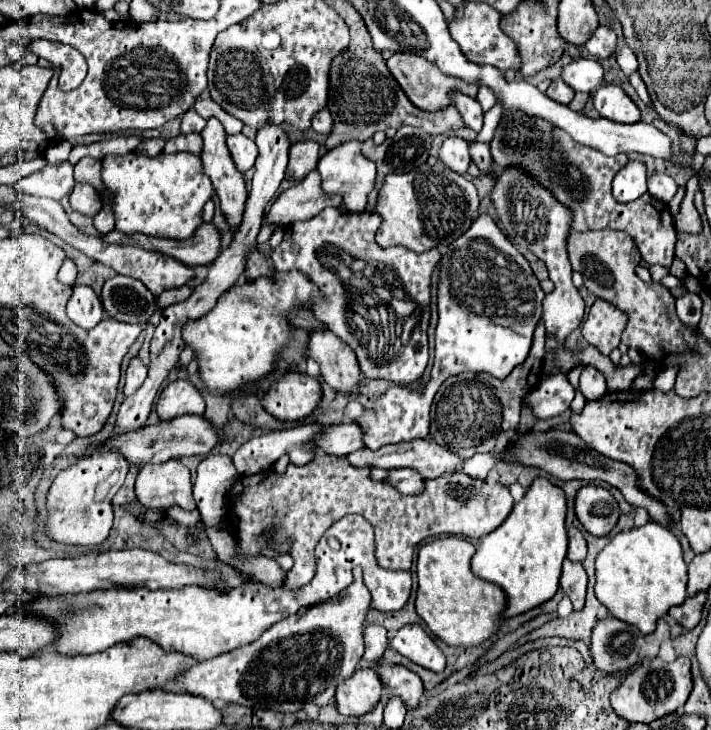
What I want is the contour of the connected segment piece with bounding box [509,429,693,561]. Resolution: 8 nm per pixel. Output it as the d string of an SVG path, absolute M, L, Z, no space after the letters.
M551 429L551 431L545 431L545 433L537 433L537 431L529 431L525 435L519 435L515 437L515 443L519 445L519 451L515 455L509 453L509 459L517 459L519 463L525 463L525 465L533 465L533 467L539 467L543 471L547 471L549 475L561 479L561 481L569 481L569 479L587 479L587 481L605 481L613 487L617 487L623 497L627 499L627 503L631 503L633 507L643 507L649 511L651 519L665 525L667 529L671 529L675 533L675 537L681 541L681 547L683 547L683 553L685 553L685 559L689 561L693 557L693 551L691 551L691 545L687 541L687 537L681 533L681 529L677 527L677 523L673 521L673 517L667 513L667 507L657 501L655 497L649 497L637 483L637 471L633 467L629 467L627 463L621 463L621 461L613 461L609 457L603 457L601 453L597 453L595 449L591 449L585 441L581 441L575 433L567 433L567 431L559 431L559 429Z

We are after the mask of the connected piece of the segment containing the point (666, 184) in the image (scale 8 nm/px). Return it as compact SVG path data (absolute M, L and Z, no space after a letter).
M653 173L649 179L647 179L647 185L649 185L649 193L655 197L655 199L661 199L661 201L671 201L671 197L675 195L677 191L677 183L673 177L669 175L661 175L661 173Z

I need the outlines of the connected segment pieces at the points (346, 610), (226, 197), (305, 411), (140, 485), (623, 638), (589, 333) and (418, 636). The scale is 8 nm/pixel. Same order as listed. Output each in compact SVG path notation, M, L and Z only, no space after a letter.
M355 577L341 597L313 605L305 613L297 611L289 615L257 641L237 651L199 661L177 679L175 689L201 695L209 701L227 701L281 713L295 713L307 703L327 705L335 697L337 685L353 675L363 657L363 631L369 609L371 593L363 579Z
M207 119L207 125L201 131L201 137L203 137L203 153L201 153L203 169L209 175L209 179L213 181L213 187L215 187L219 199L221 199L221 211L225 213L225 217L231 225L239 225L241 217L243 217L243 209L245 209L247 189L245 189L243 173L237 171L237 167L235 167L235 163L229 155L229 149L227 149L227 143L225 143L227 133L225 133L223 125L217 119Z
M289 371L265 393L261 403L279 421L303 421L319 407L321 399L323 391L317 379L307 373Z
M169 459L169 463L147 463L141 467L135 493L137 499L149 509L167 509L169 505L179 505L185 511L195 509L191 495L191 473L179 459Z
M607 617L603 621L597 623L597 627L593 629L591 635L591 655L593 655L593 663L599 671L605 673L619 673L619 671L627 671L633 665L641 663L643 659L653 659L659 653L659 645L669 639L669 625L665 623L665 619L657 621L657 629L651 635L641 635L641 631L633 625L627 625L621 619L615 617Z
M597 299L589 309L587 319L583 321L583 337L595 345L603 355L609 355L621 343L621 333L625 329L625 313L621 313L611 303Z
M421 625L401 627L391 639L391 647L425 669L431 669L435 673L445 669L445 655Z

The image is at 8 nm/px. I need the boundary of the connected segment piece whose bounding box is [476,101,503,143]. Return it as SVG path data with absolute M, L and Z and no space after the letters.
M497 103L487 112L484 113L483 127L478 133L476 141L489 143L503 116L503 104Z

